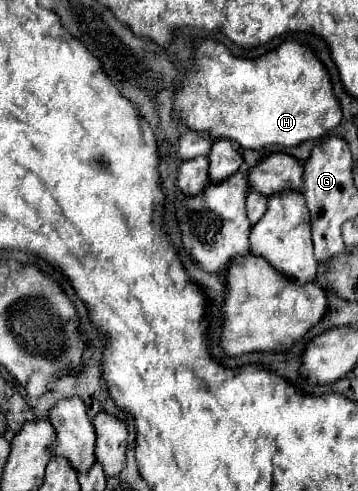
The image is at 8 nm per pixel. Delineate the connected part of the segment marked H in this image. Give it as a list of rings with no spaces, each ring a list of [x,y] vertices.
[[[207,40],[197,44],[197,62],[185,84],[175,94],[175,114],[191,130],[205,130],[213,138],[237,140],[243,148],[261,150],[267,146],[297,146],[305,140],[321,138],[341,122],[341,108],[333,96],[327,70],[317,56],[297,42],[283,42],[261,58],[237,58],[225,44]]]

